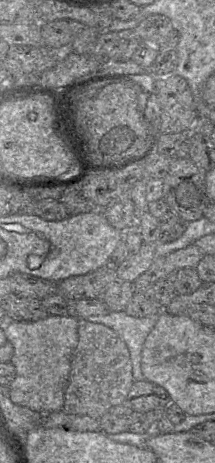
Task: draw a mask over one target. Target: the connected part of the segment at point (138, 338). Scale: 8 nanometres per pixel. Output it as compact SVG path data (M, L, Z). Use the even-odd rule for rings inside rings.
M120 310L89 316L87 320L106 325L122 338L130 353L134 381L145 380L141 370L141 352L146 337L157 322L157 315L134 317L125 310Z

